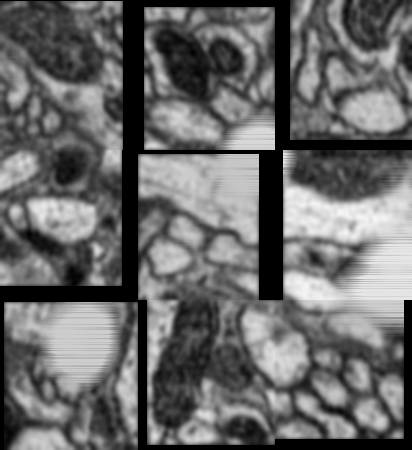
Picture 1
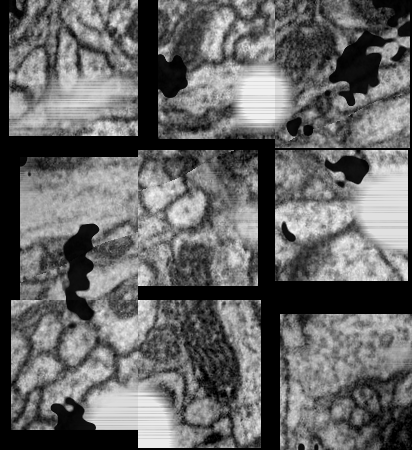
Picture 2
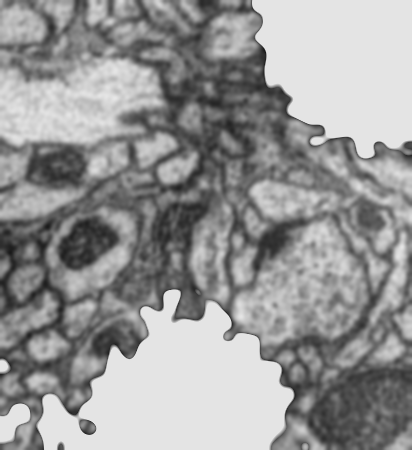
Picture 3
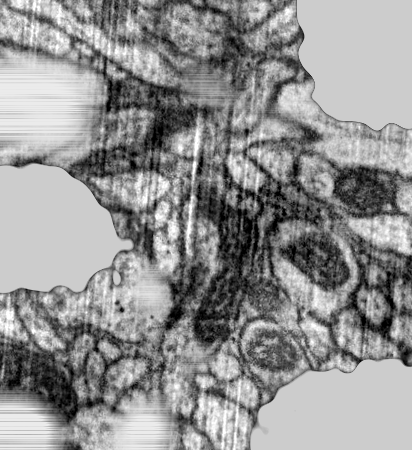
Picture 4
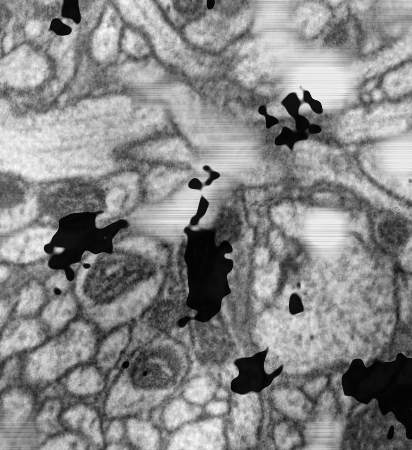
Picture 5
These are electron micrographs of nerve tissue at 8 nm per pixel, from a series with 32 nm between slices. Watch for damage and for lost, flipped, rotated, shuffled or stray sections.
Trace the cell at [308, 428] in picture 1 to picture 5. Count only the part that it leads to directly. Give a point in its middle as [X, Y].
[87, 380]

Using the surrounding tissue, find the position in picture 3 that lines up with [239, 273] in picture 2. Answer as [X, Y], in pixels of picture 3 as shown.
[220, 240]

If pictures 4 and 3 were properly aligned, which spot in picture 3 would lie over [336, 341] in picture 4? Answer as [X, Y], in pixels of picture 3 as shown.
[59, 318]

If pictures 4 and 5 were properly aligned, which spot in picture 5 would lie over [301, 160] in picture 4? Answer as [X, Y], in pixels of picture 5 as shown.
[141, 177]

